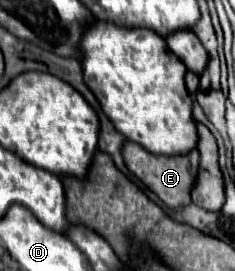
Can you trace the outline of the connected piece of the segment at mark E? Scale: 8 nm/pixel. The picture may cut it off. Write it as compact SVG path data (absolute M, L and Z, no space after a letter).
M125 141L121 153L123 153L123 159L125 159L127 169L137 179L141 179L167 207L179 209L179 207L183 207L183 205L187 205L191 201L189 199L189 191L195 185L197 165L199 165L199 153L197 153L197 149L191 149L185 155L167 157L167 155L153 155L145 147L141 147L141 145L133 143L133 141Z

